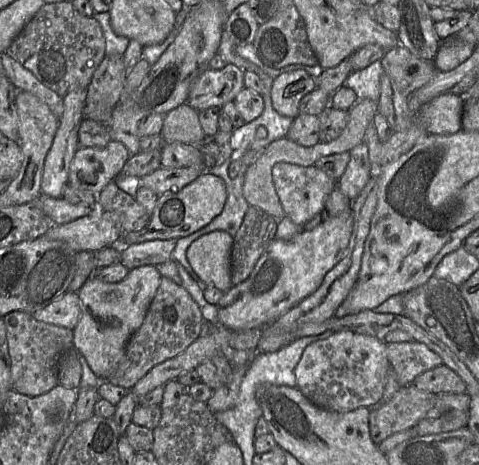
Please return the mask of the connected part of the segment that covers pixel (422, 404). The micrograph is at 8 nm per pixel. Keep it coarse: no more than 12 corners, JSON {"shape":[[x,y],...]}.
{"shape":[[402,387],[371,409],[378,445],[410,430],[433,407],[436,394]]}

